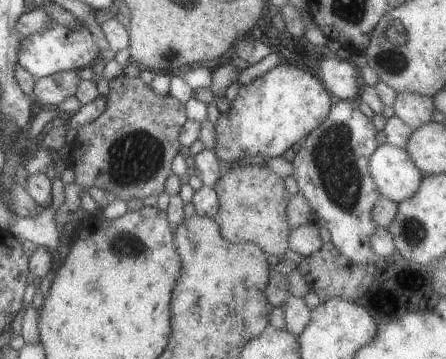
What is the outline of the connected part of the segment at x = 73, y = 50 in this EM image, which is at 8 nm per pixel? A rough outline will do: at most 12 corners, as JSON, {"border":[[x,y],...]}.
{"border":[[52,20],[21,40],[18,60],[32,76],[79,70],[99,60],[87,27]]}

